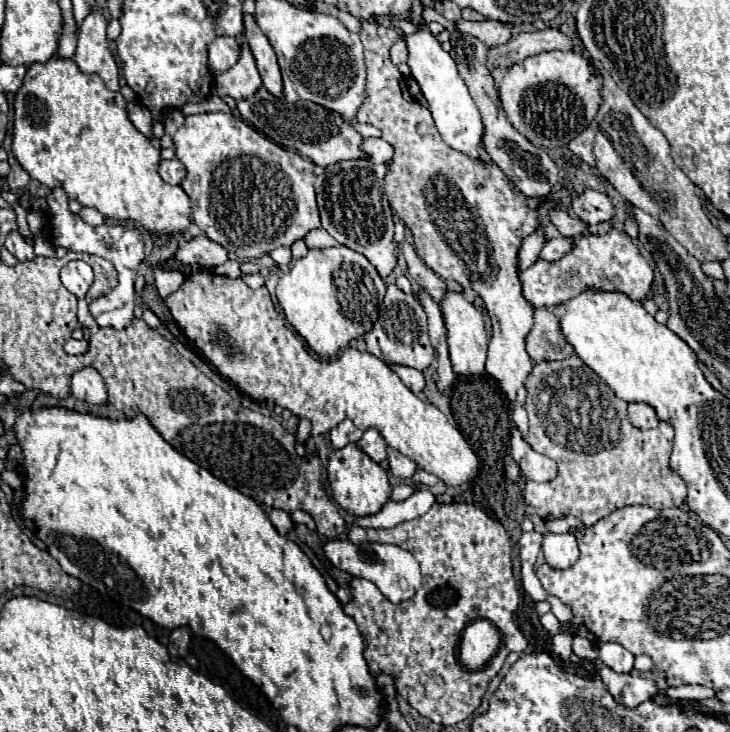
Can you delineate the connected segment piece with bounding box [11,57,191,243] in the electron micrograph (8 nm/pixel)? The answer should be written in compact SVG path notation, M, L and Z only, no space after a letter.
M51 57L47 63L33 63L27 67L27 77L23 79L21 89L15 93L11 147L17 163L39 183L47 187L61 185L67 191L69 199L77 199L83 207L95 207L105 217L111 217L115 221L133 219L143 229L157 233L161 237L159 243L165 235L183 231L191 223L187 193L181 187L173 187L161 179L161 153L131 123L123 95L109 91L97 73L81 73L73 59Z

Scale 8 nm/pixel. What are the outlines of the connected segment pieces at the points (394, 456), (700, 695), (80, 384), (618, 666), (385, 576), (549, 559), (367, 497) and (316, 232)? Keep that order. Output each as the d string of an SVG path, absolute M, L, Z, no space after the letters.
M387 449L387 453L389 453L389 467L391 467L391 473L395 475L395 477L401 477L401 479L409 479L409 477L413 477L413 473L419 469L419 465L413 461L413 459L409 459L407 455L403 455L403 453L399 453L397 449Z
M683 685L683 687L667 687L665 695L677 701L701 701L713 697L713 691L701 685Z
M83 367L73 373L71 393L77 399L89 401L89 403L105 403L107 401L105 381L95 367Z
M603 643L599 645L599 659L617 673L629 673L633 669L635 657L619 643Z
M333 539L333 541L327 541L325 543L323 551L325 551L327 559L337 569L347 571L353 577L369 579L395 605L401 603L401 601L411 599L415 595L415 591L421 587L419 563L415 561L415 557L409 551L405 551L405 549L397 547L397 545L381 545L381 543L361 543L361 545L353 545L349 541Z
M545 533L543 555L545 555L545 563L551 565L553 569L559 569L559 571L569 569L579 559L577 541L571 533L563 533L563 535Z
M349 443L343 449L333 451L327 465L327 477L329 477L333 499L339 503L341 509L357 517L377 513L391 497L387 471L379 463L375 463L371 457L367 457L367 453L363 453L355 443Z
M313 229L311 233L307 233L305 237L305 243L309 249L317 247L317 249L325 249L325 247L333 247L333 245L339 245L325 229Z

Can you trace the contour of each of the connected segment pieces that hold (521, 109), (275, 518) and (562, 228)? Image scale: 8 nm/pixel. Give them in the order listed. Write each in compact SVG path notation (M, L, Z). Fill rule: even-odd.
M551 51L527 57L509 67L501 81L499 95L511 125L533 145L565 147L595 119L601 107L601 77L591 73L589 61L575 51Z
M273 509L271 515L269 515L271 523L275 525L275 529L281 533L281 535L287 535L289 529L293 527L293 521L289 519L289 513L287 511L279 511L279 509Z
M553 209L551 211L551 223L557 227L557 231L565 237L579 237L579 235L585 235L589 229L587 229L587 223L579 221L579 219L573 219L569 213L565 211L559 211L559 209Z

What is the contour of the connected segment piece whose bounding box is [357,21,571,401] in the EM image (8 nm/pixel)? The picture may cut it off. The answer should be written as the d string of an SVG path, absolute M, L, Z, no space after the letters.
M363 21L363 23L361 23L361 33L359 33L359 35L361 35L361 43L363 43L363 47L365 47L367 99L365 99L365 103L361 105L361 109L359 109L359 113L357 113L357 119L359 119L359 121L365 121L365 123L371 123L371 125L375 125L375 127L379 127L381 133L383 133L381 137L383 137L387 143L391 143L393 149L395 149L393 161L391 161L389 167L387 167L383 191L387 193L387 199L389 199L391 209L393 209L393 211L403 219L403 223L411 229L411 233L413 233L413 237L415 237L417 255L419 255L419 257L421 257L421 259L423 259L437 275L441 275L443 279L453 279L453 281L457 281L457 283L463 285L463 287L471 287L471 289L485 301L485 307L487 307L489 317L491 317L491 323L493 323L493 333L491 333L491 339L489 339L489 353L487 353L487 367L485 367L485 369L487 369L487 373L499 383L499 387L505 391L507 399L513 401L515 395L517 395L517 387L523 385L525 377L527 377L529 371L533 369L533 363L531 363L531 359L529 359L529 355L527 355L527 351L525 351L525 337L527 337L527 333L531 331L535 307L523 297L523 287L521 287L521 281L519 281L519 273L521 273L521 269L519 269L519 247L521 247L521 241L523 241L527 235L531 235L531 233L539 227L539 207L541 207L543 203L547 203L547 201L563 201L563 199L571 197L571 191L569 191L567 187L561 187L557 193L549 193L547 197L523 197L523 193L515 191L515 185L511 185L511 181L507 181L507 177L503 175L503 171L501 171L491 159L483 159L481 163L479 163L479 161L471 161L471 157L467 157L465 153L459 153L459 151L451 149L451 147L439 137L439 131L437 131L435 125L433 125L433 119L431 119L429 109L423 107L423 105L419 105L419 103L409 95L407 85L405 85L405 81L403 81L403 75L399 73L397 65L393 65L391 59L389 59L389 49L391 49L391 45L399 39L397 31L395 31L395 29L389 29L389 27L385 27L385 25L381 25L381 23L375 23L375 21Z

